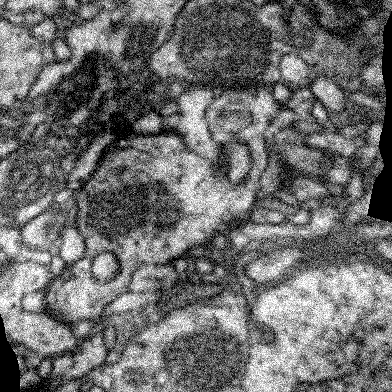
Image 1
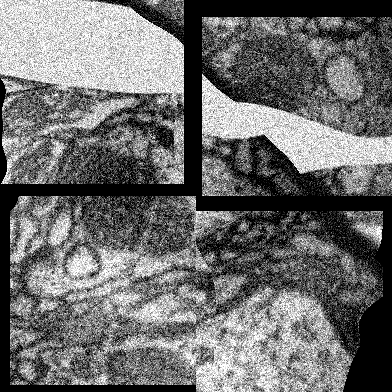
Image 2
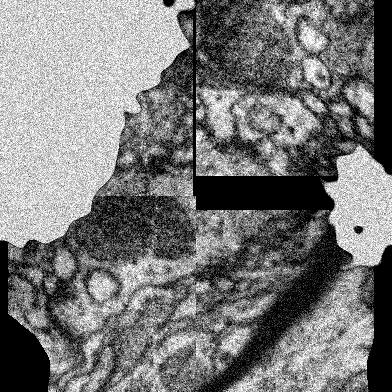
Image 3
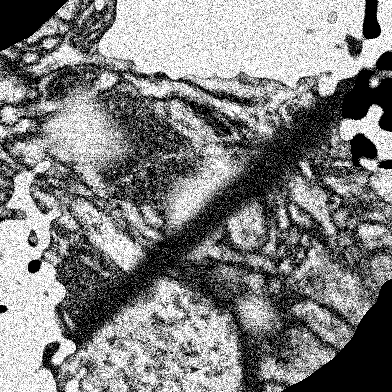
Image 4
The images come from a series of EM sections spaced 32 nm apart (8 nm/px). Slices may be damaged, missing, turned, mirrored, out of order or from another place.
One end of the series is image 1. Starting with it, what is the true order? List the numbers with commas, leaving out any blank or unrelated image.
1, 3, 2, 4

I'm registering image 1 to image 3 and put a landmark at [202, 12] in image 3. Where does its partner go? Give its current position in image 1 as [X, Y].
[182, 21]

